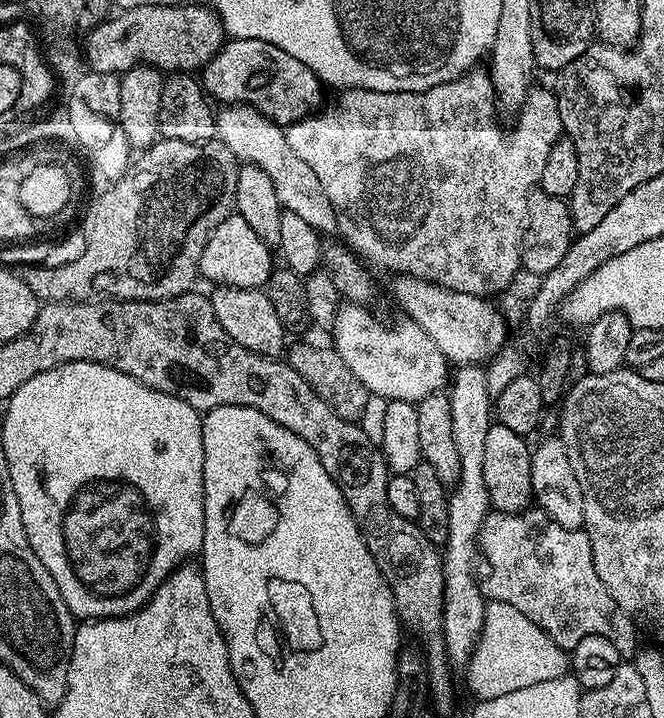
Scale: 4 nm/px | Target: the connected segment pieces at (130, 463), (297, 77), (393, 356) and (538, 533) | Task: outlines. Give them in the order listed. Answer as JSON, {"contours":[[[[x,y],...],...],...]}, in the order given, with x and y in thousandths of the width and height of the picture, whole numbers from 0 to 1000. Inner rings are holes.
{"contours":[[[[105,504],[104,507],[87,510],[81,515],[69,515],[63,521],[51,521],[51,526],[45,526],[45,532],[39,532],[39,538],[27,538],[24,547],[9,560],[9,568],[12,568],[12,575],[6,579],[6,613],[3,613],[3,623],[9,627],[9,638],[15,649],[15,666],[21,677],[21,688],[27,688],[27,705],[33,710],[33,733],[39,738],[39,749],[45,755],[51,772],[57,772],[57,783],[63,783],[63,788],[69,788],[69,794],[75,794],[75,805],[81,805],[81,811],[87,816],[87,822],[93,827],[93,833],[99,838],[102,848],[108,852],[110,859],[131,866],[134,864],[157,864],[163,858],[190,858],[196,852],[208,851],[208,848],[229,831],[238,815],[242,813],[264,791],[270,791],[273,786],[288,781],[291,776],[294,776],[289,773],[292,773],[294,769],[297,773],[297,770],[306,765],[307,617],[304,616],[304,579],[303,575],[297,574],[292,565],[274,560],[274,554],[262,554],[256,549],[244,549],[238,543],[232,543],[226,538],[220,538],[214,532],[208,532],[178,515],[172,515],[166,510],[154,510],[142,504]]],[[[389,53],[339,54],[328,75],[306,95],[304,116],[321,141],[333,139],[330,143],[337,148],[375,145],[402,167],[423,175],[461,166],[483,155],[489,143],[489,118],[461,86],[449,86],[431,70],[419,70],[419,64],[407,64],[407,58]]],[[[518,426],[506,436],[506,458],[498,464],[498,478],[515,504],[527,510],[533,526],[539,526],[545,538],[551,538],[554,547],[584,558],[604,557],[625,564],[648,549],[670,545],[678,529],[678,508],[645,468],[595,468],[584,457],[560,457],[554,446],[542,451],[542,440],[536,435],[541,433]],[[523,451],[530,455],[526,462],[518,458]],[[541,451],[542,457],[536,457]]],[[[741,710],[723,734],[720,769],[727,790],[735,790],[735,798],[726,802],[730,831],[762,838],[792,855],[842,903],[860,905],[877,889],[905,886],[925,894],[935,916],[956,915],[961,872],[919,833],[919,822],[907,816],[907,805],[895,794],[884,741],[840,733],[834,721],[812,710]]]]}

